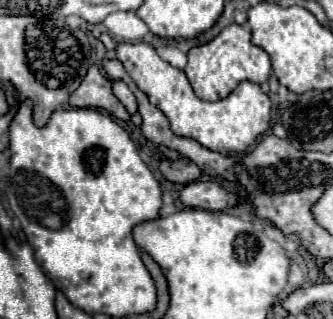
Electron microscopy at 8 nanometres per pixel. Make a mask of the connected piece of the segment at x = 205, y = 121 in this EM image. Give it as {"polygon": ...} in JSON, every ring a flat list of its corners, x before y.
{"polygon":[[118,43,116,59,122,61,126,73,132,81,146,93,148,101,156,105,170,121,170,127,180,137,190,137,212,151,228,151,228,153,244,153,258,135,270,129,270,97,252,81,242,81,226,99,204,101,194,97,194,91,184,75,184,71,172,67,164,59,158,57,156,49,150,43]]}

